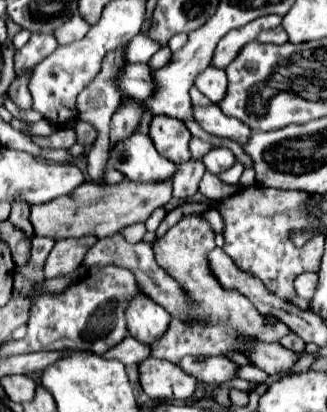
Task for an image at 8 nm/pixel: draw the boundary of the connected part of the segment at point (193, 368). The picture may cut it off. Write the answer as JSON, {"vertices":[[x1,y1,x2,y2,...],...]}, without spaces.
{"vertices":[[186,356,178,362,178,366,198,382,206,382,210,386,220,386,236,380,240,370,240,366,226,356]]}

